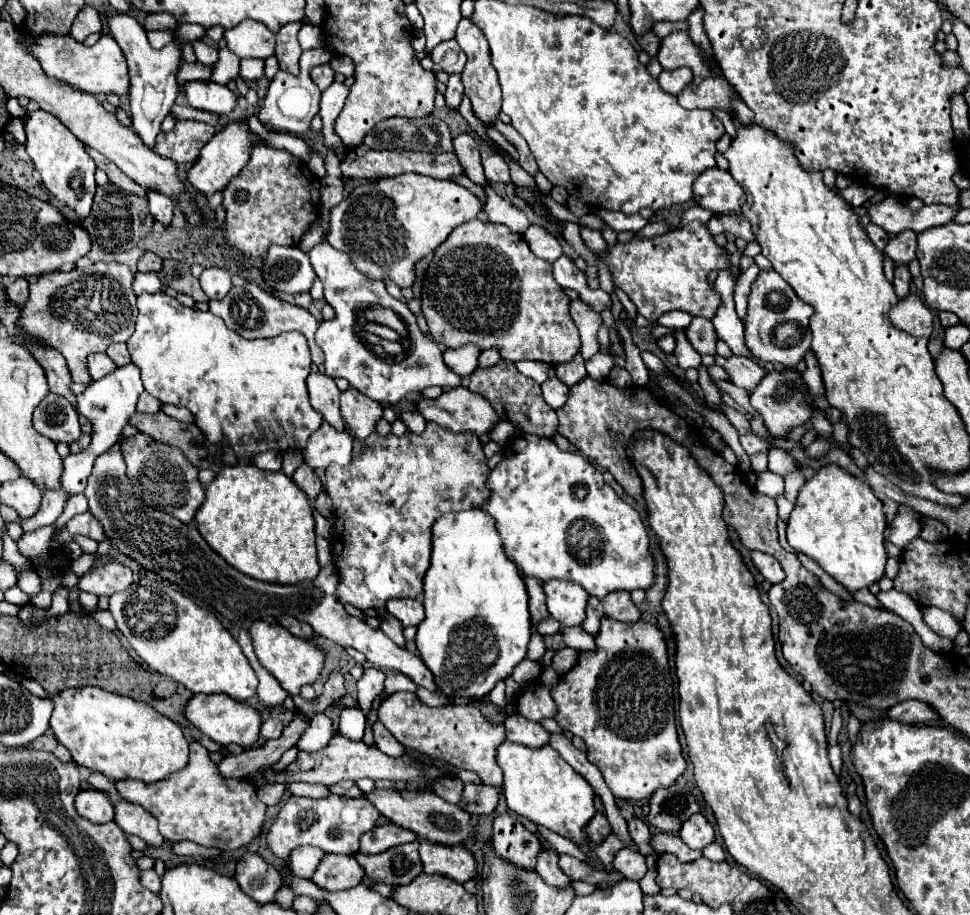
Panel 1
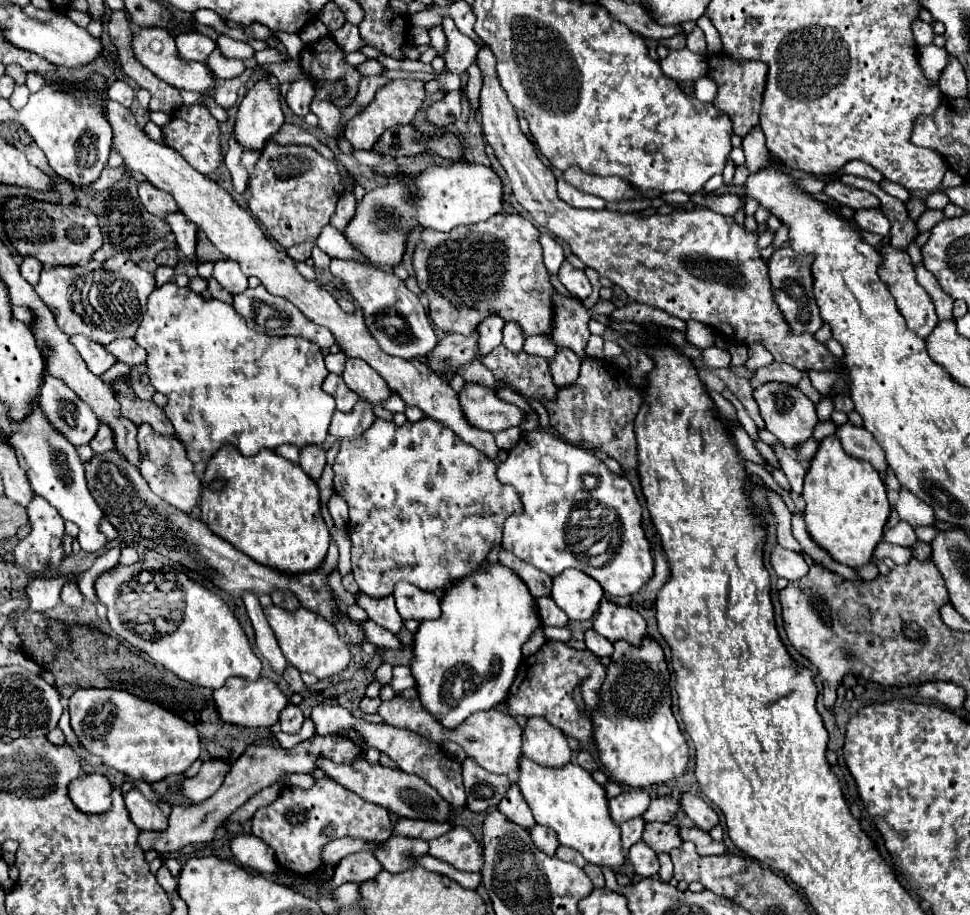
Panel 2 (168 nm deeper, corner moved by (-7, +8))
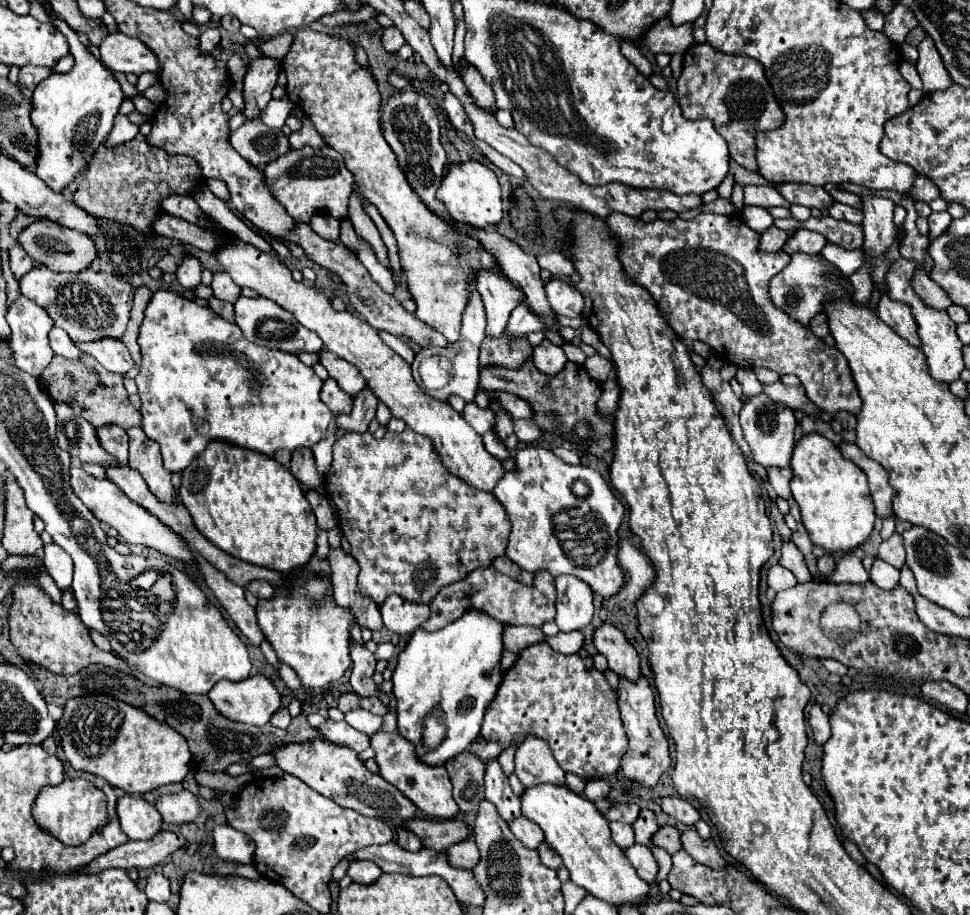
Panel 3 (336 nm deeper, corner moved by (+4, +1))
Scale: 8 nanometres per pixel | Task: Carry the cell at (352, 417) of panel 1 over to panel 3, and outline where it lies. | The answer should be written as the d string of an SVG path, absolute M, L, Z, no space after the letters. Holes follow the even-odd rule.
M320 351L318 357L320 357L320 363L326 367L328 375L330 375L330 377L338 383L338 387L340 387L342 391L346 391L348 395L358 395L358 393L366 387L364 377L360 375L360 371L358 371L352 363L344 361L344 359L338 359L338 357L336 357L334 353L330 353L330 351Z

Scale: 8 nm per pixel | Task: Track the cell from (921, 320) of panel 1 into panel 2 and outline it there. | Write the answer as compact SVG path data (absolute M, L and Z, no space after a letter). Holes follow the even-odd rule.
M885 244L883 250L881 250L881 264L879 264L879 278L887 284L889 292L893 294L895 302L897 302L897 308L901 312L901 316L905 318L907 322L907 328L911 332L915 332L917 336L921 338L927 338L929 332L937 326L939 318L935 314L935 306L929 298L929 294L925 292L925 288L919 286L917 278L915 278L915 272L913 272L913 264L911 264L911 258L905 250L899 250L899 248L893 248L891 244Z

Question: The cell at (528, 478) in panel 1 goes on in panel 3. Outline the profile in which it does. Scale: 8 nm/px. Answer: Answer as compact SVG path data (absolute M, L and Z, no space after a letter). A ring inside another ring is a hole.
M528 445L520 449L514 457L514 471L506 471L506 475L496 483L494 495L504 505L508 519L512 523L512 533L508 537L506 557L524 571L540 573L548 571L552 577L556 575L574 575L590 585L592 591L602 593L602 597L616 595L626 585L626 575L618 563L618 527L624 519L624 505L612 493L610 485L602 479L602 475L584 465L568 465L560 457L556 457L550 449ZM580 479L590 487L590 495L580 499L572 493L572 483Z

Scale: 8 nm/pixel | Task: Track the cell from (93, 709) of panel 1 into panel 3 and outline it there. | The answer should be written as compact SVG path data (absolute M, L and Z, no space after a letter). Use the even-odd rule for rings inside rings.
M76 697L70 699L64 707L64 715L58 721L58 735L62 739L62 749L66 759L74 769L88 771L92 775L98 775L106 779L112 787L120 787L126 793L148 793L154 791L166 783L176 783L186 777L190 771L190 751L186 745L186 739L178 735L172 727L166 727L164 723L158 723L156 719L150 719L144 711L136 707L128 707L126 703L118 703L118 699L100 701L98 697Z

